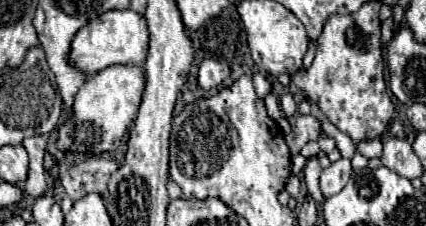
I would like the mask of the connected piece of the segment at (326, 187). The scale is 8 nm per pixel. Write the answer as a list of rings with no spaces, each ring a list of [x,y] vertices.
[[[339,159],[331,167],[323,169],[323,173],[321,173],[321,193],[323,193],[323,197],[327,199],[331,195],[337,195],[345,187],[351,173],[353,173],[353,169],[351,169],[349,159]]]

